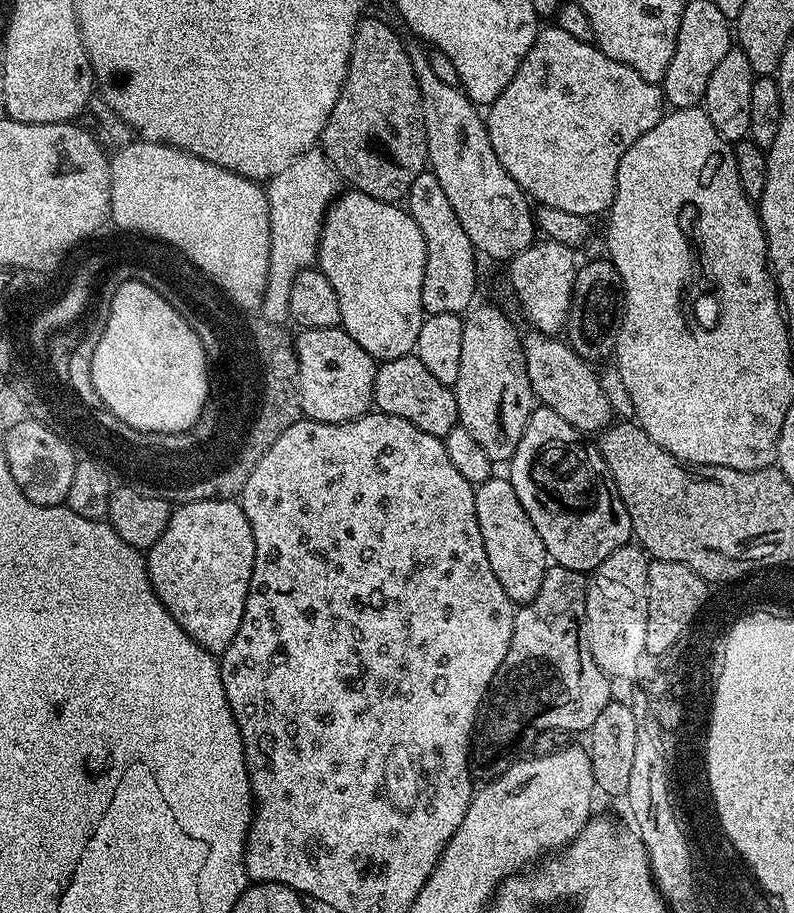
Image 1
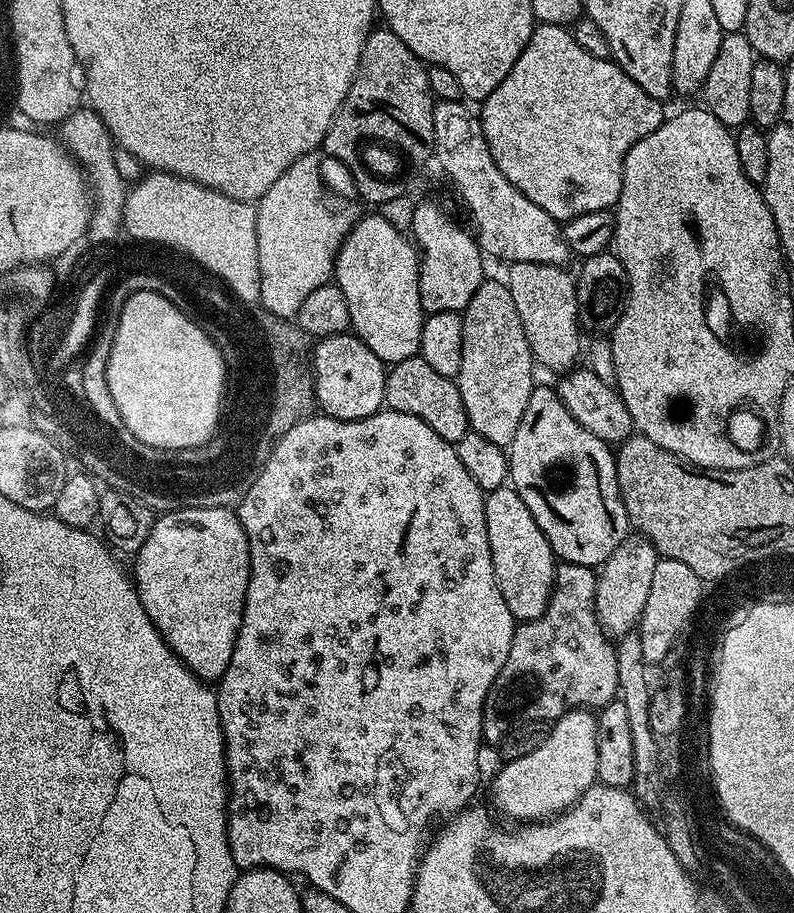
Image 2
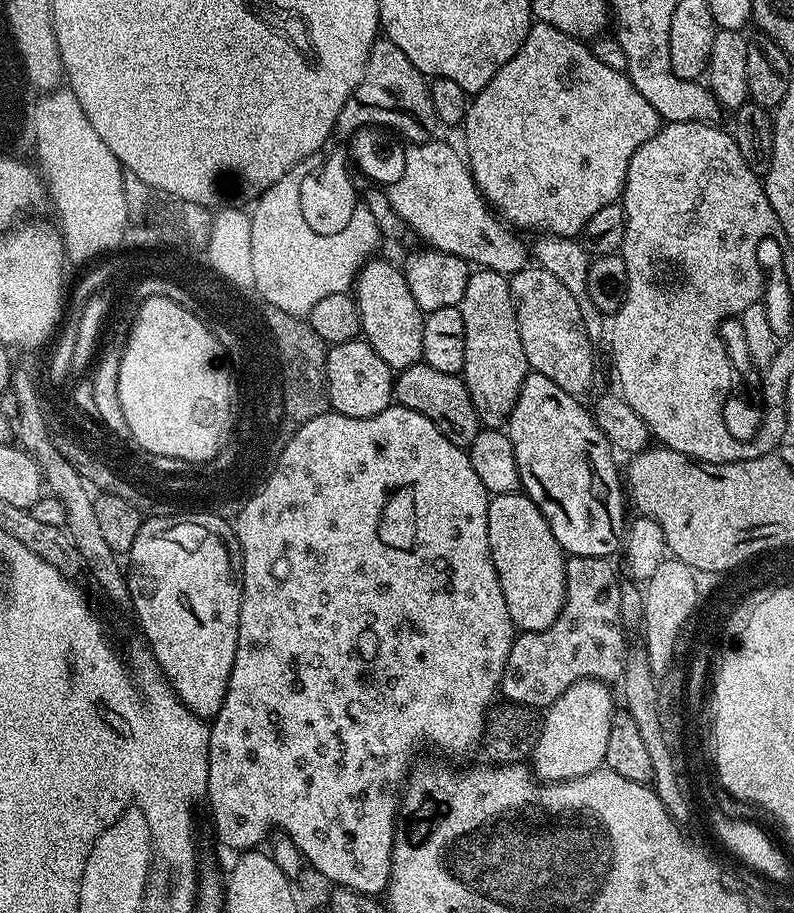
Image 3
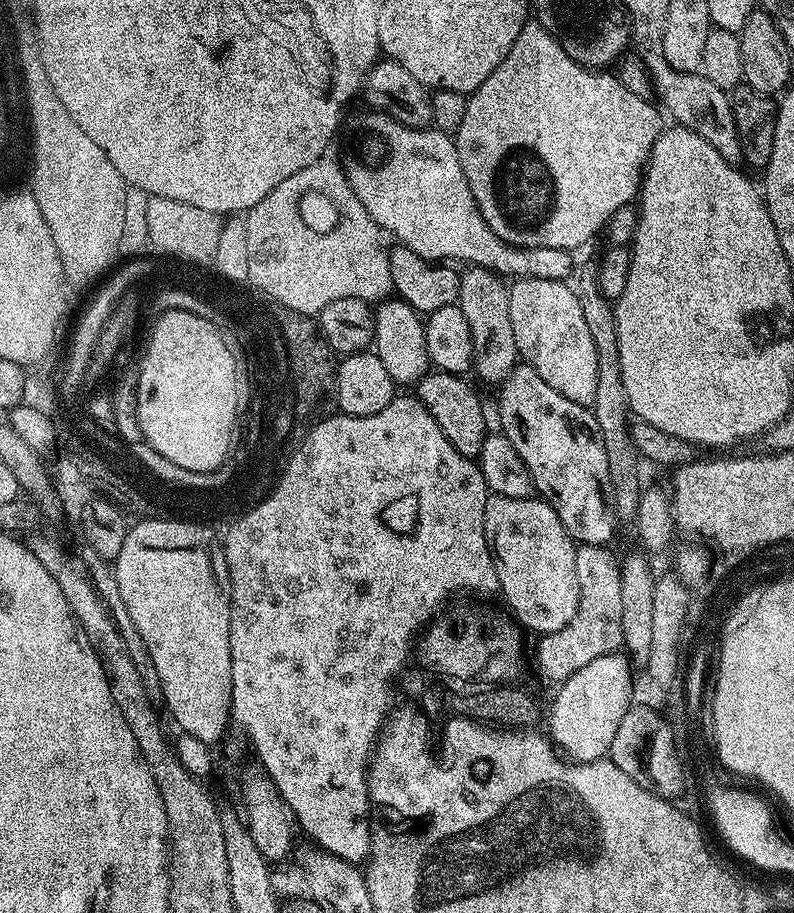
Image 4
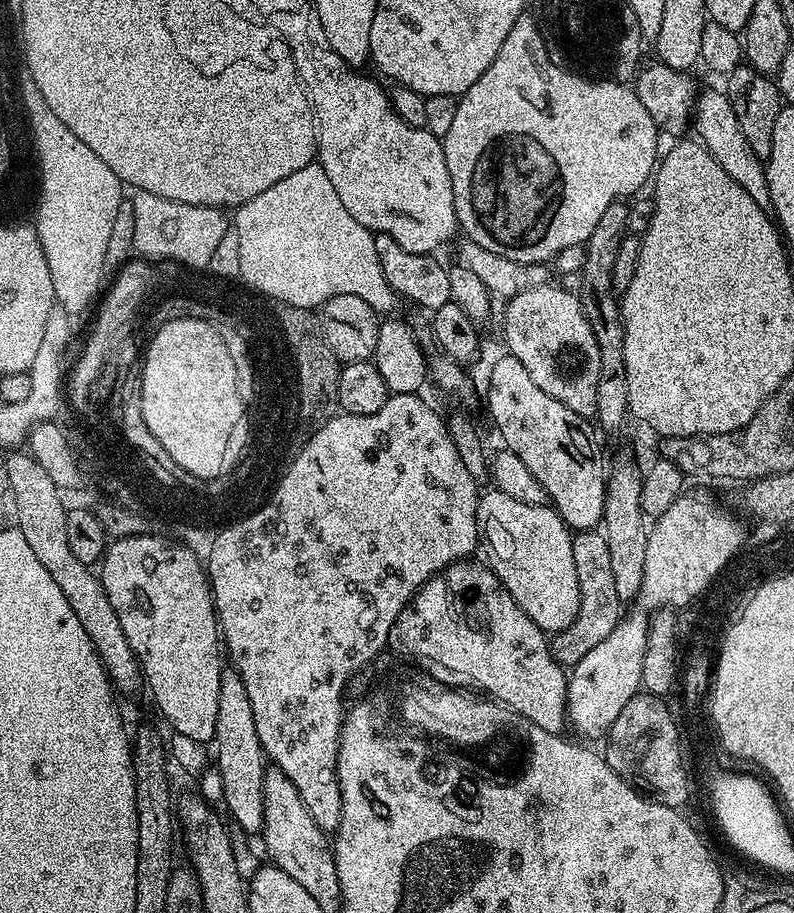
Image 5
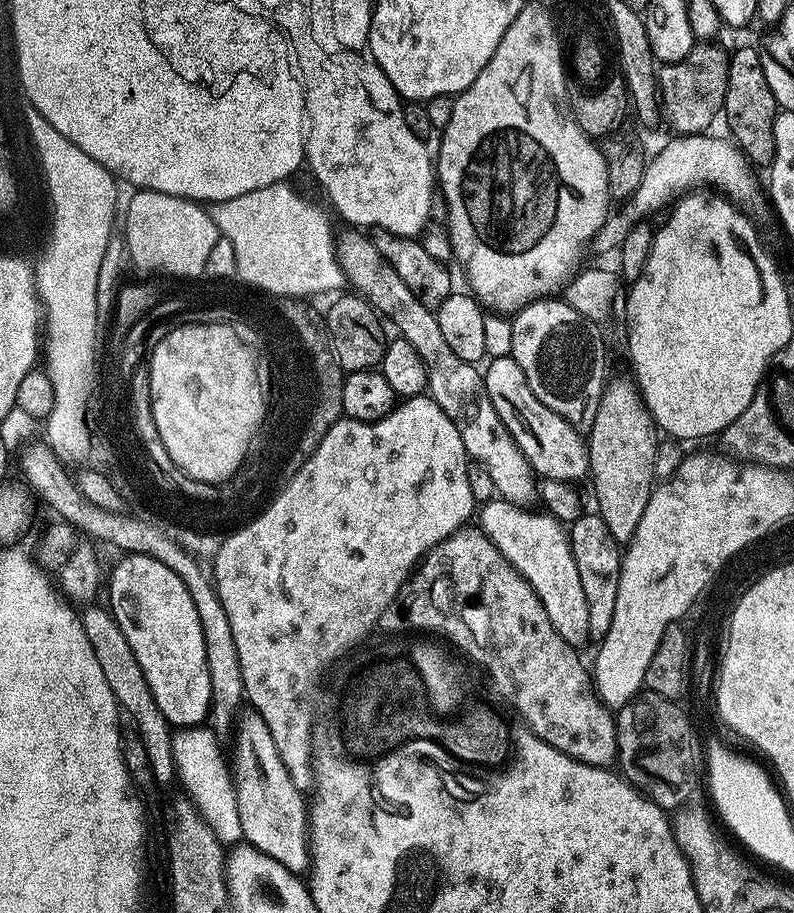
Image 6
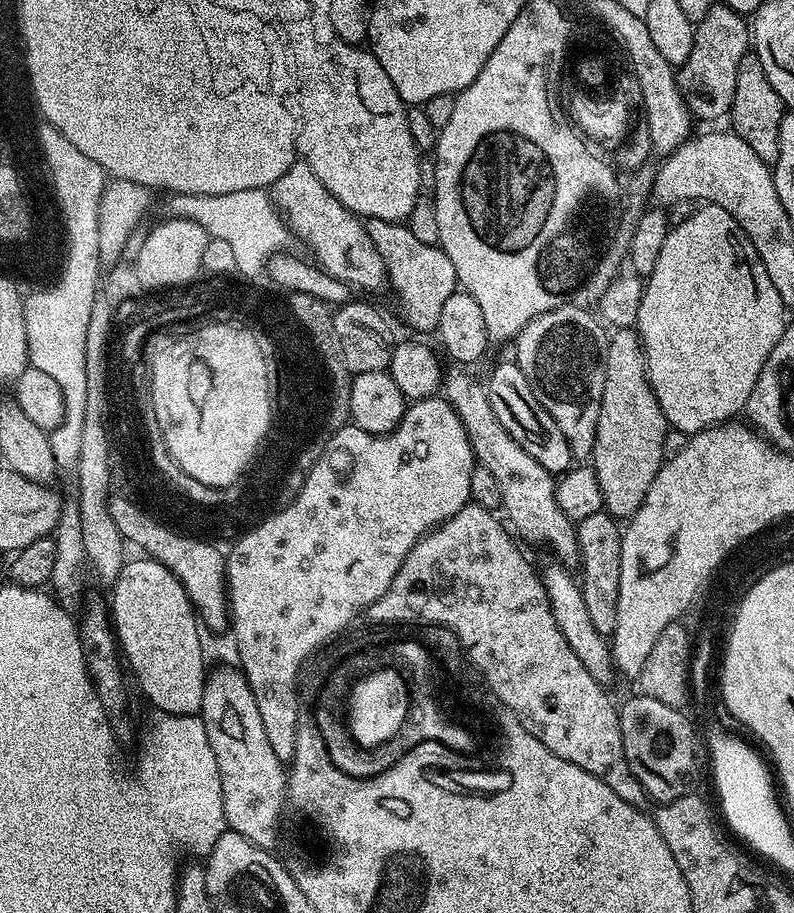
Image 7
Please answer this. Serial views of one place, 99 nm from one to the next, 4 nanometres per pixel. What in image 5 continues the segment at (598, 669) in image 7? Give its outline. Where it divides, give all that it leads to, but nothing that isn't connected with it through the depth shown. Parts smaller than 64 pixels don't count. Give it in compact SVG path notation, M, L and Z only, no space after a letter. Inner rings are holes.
M499 490L484 492L476 507L476 527L482 533L482 544L488 547L487 563L494 575L510 590L514 602L526 610L530 618L545 634L555 634L575 622L580 605L578 590L578 570L574 570L573 533L564 519L556 513L555 508L539 504L530 506L526 502L518 502L510 498L510 494L502 494Z

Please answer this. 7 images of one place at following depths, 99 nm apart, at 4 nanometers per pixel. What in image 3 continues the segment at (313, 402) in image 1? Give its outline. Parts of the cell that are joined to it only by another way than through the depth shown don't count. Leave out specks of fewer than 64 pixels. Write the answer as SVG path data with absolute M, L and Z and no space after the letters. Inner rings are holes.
M357 338L350 342L334 344L328 348L326 358L326 382L331 411L342 414L349 420L370 418L382 414L394 400L394 370L372 347L367 340Z

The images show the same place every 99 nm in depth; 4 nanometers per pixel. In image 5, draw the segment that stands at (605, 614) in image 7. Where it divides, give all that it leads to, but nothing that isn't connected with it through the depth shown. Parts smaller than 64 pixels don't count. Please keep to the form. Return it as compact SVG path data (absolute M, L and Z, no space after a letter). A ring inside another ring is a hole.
M580 530L572 537L574 546L574 570L578 570L578 590L580 605L576 620L570 626L555 633L550 647L556 660L565 666L575 666L598 646L598 642L609 637L621 622L622 602L618 598L618 590L614 587L614 570L610 566L610 546L608 539L600 530Z

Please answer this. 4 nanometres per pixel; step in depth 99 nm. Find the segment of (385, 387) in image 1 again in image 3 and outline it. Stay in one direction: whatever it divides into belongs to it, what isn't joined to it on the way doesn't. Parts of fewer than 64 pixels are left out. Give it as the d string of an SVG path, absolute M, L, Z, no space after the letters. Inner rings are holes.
M415 364L403 369L395 377L394 400L399 407L415 408L417 412L430 418L430 422L434 422L434 426L438 426L438 430L442 430L442 434L446 434L446 438L450 438L450 442L454 442L454 446L459 448L471 448L474 438L482 431L481 420L463 379L460 376L442 374L442 370L434 370L434 366L429 364Z

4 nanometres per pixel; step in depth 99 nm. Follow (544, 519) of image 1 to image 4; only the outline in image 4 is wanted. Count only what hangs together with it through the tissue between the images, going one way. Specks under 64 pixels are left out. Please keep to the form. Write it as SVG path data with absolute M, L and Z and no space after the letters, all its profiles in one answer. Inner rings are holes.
M523 362L516 364L499 385L498 391L500 424L504 427L501 428L502 434L514 446L514 450L518 450L522 462L526 462L539 498L558 514L562 526L574 541L580 544L607 545L608 539L612 535L612 539L617 535L618 525L610 482L610 466L606 466L606 446L602 446L598 422L591 408L584 408L578 402L570 402L570 398L562 398L558 390L546 386L546 382L542 382L542 377Z

